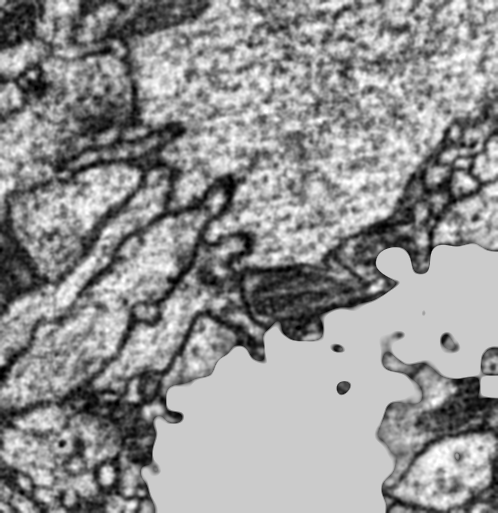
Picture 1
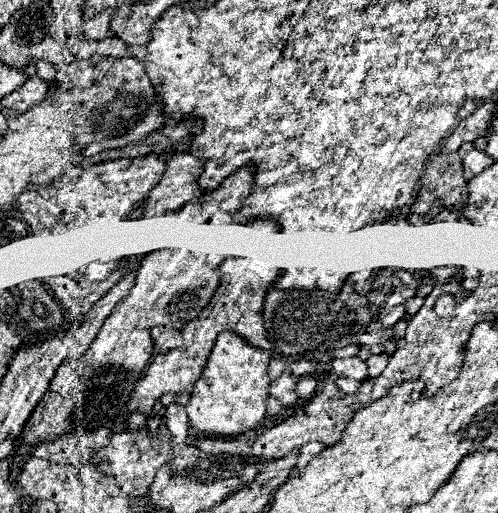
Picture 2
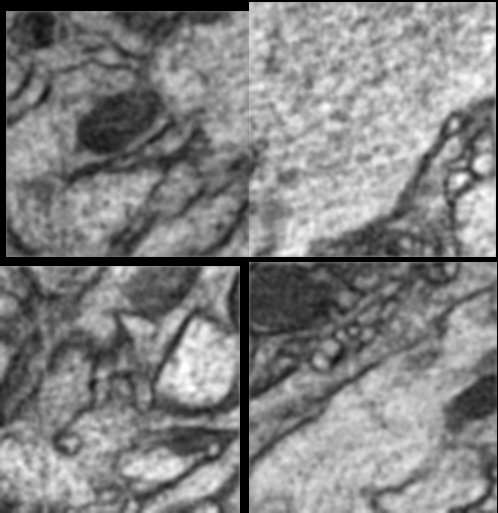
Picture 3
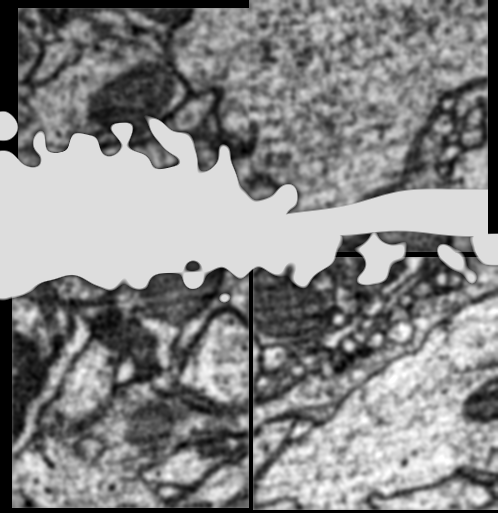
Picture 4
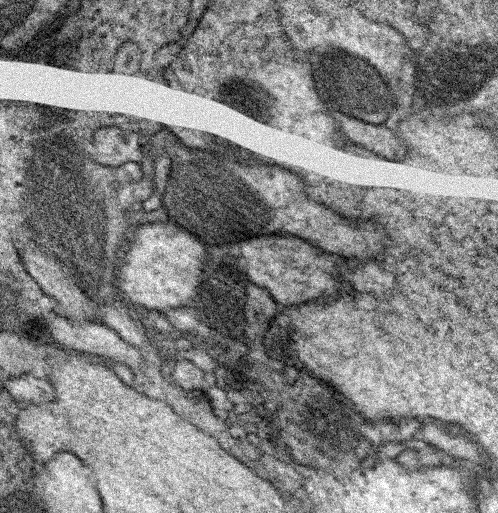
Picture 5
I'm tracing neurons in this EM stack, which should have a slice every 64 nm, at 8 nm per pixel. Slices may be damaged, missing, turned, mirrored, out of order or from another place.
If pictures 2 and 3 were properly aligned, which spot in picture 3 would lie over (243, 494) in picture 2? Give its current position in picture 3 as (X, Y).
(205, 469)

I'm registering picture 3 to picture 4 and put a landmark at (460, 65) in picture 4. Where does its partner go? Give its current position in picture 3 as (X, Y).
(469, 79)

